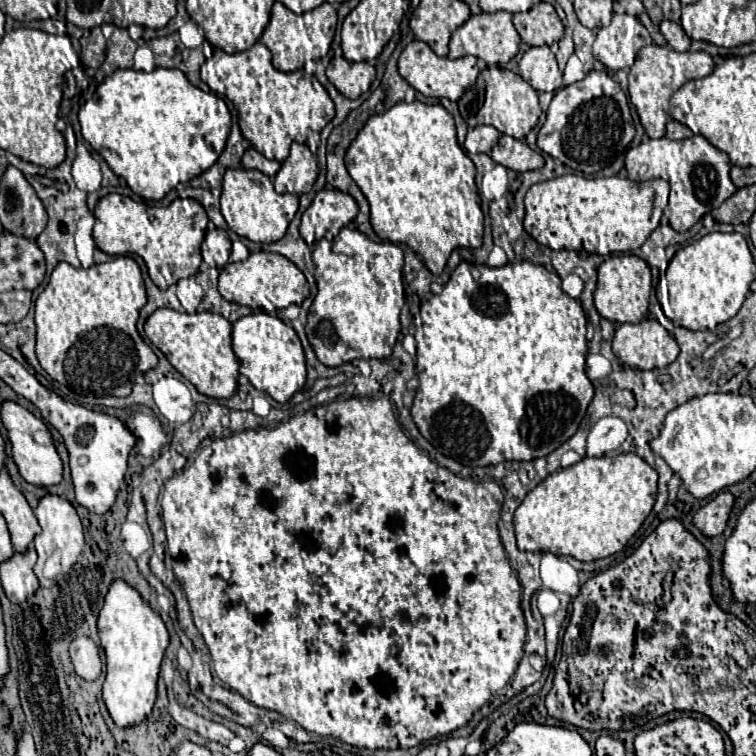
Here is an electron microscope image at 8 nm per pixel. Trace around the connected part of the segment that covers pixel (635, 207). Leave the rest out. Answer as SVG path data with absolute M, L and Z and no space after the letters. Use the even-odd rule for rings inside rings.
M561 175L535 183L525 195L525 231L541 245L559 251L587 251L611 255L639 249L659 225L667 206L669 183L649 179L635 183L627 177Z

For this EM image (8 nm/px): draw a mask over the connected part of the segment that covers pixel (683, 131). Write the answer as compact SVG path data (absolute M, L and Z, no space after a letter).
M669 121L667 123L667 137L669 139L687 139L687 137L691 137L693 133L689 131L689 127L685 127L683 123L679 123L679 121Z

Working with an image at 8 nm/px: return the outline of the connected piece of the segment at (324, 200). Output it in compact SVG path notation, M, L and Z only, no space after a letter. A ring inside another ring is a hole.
M323 189L315 195L309 209L301 217L299 232L312 246L319 239L335 237L357 215L357 203L351 195Z

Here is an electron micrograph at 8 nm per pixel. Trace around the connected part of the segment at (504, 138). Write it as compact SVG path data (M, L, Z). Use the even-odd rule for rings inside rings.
M501 135L501 139L497 141L497 145L493 147L493 151L489 153L489 157L513 171L531 171L531 169L541 169L543 167L543 157L541 153L529 149L527 143L517 141L509 135Z

